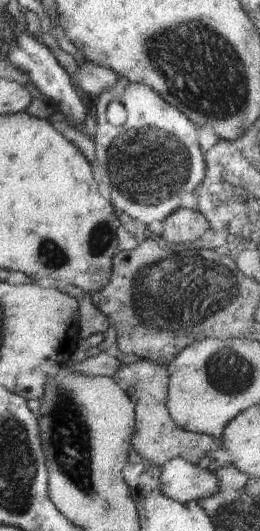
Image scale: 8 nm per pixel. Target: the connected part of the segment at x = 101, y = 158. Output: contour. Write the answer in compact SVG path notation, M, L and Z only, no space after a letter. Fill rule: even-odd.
M120 77L118 85L108 89L95 98L93 103L94 113L97 117L99 128L95 140L97 142L99 178L112 187L112 205L132 221L145 225L152 222L164 222L172 214L180 210L182 196L196 193L206 176L207 166L198 143L196 126L174 106L170 106L150 85L128 81ZM119 101L128 112L128 119L122 126L114 126L108 122L108 104Z

